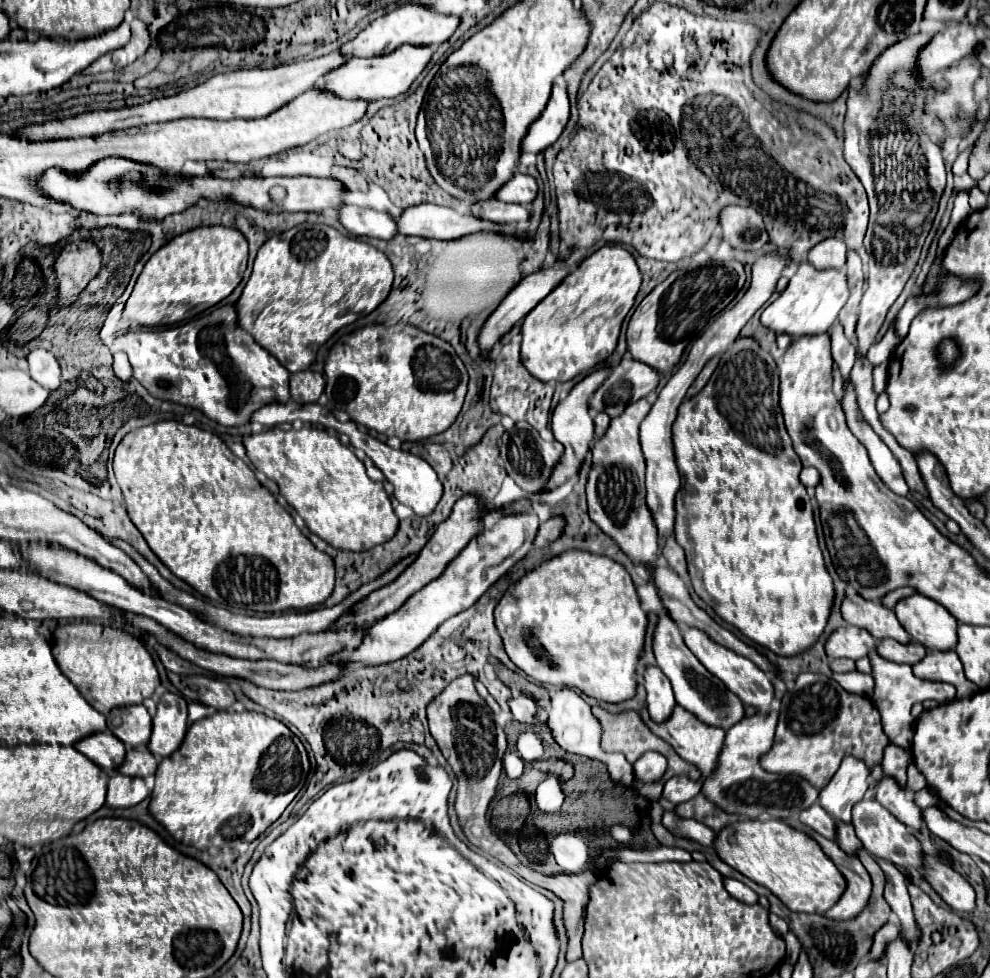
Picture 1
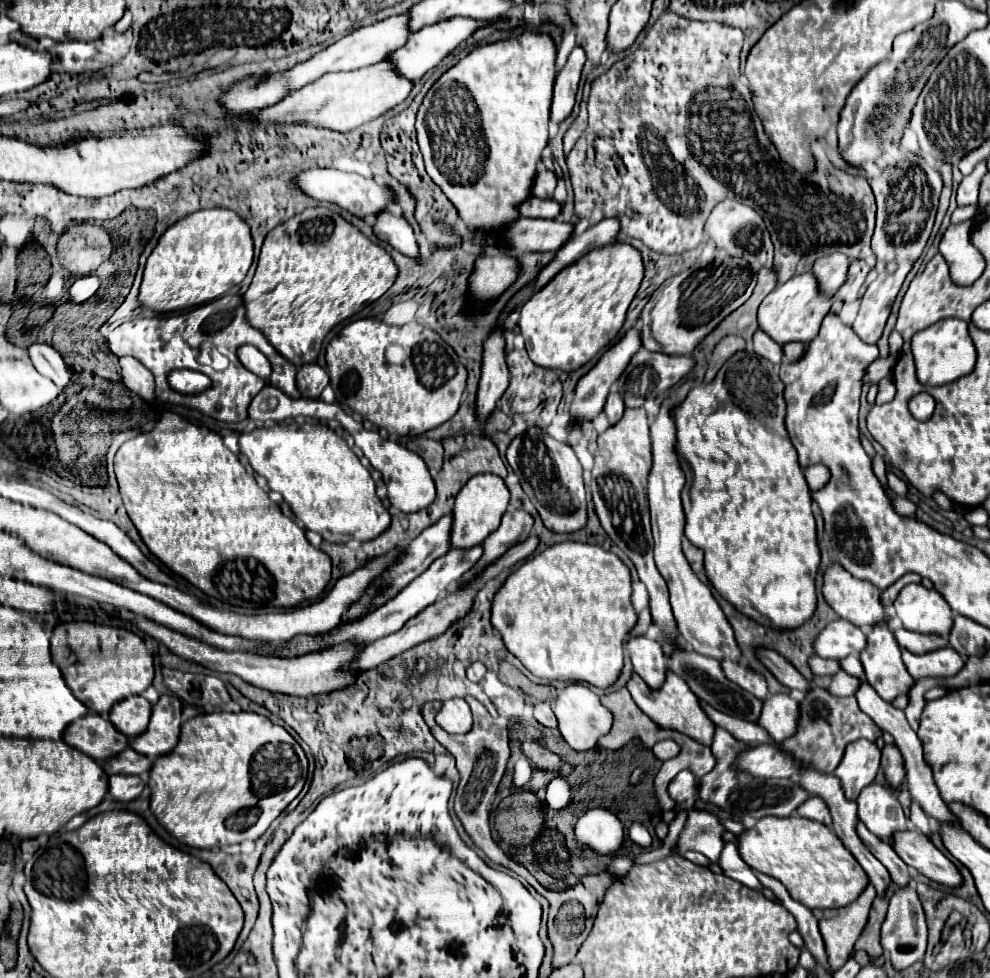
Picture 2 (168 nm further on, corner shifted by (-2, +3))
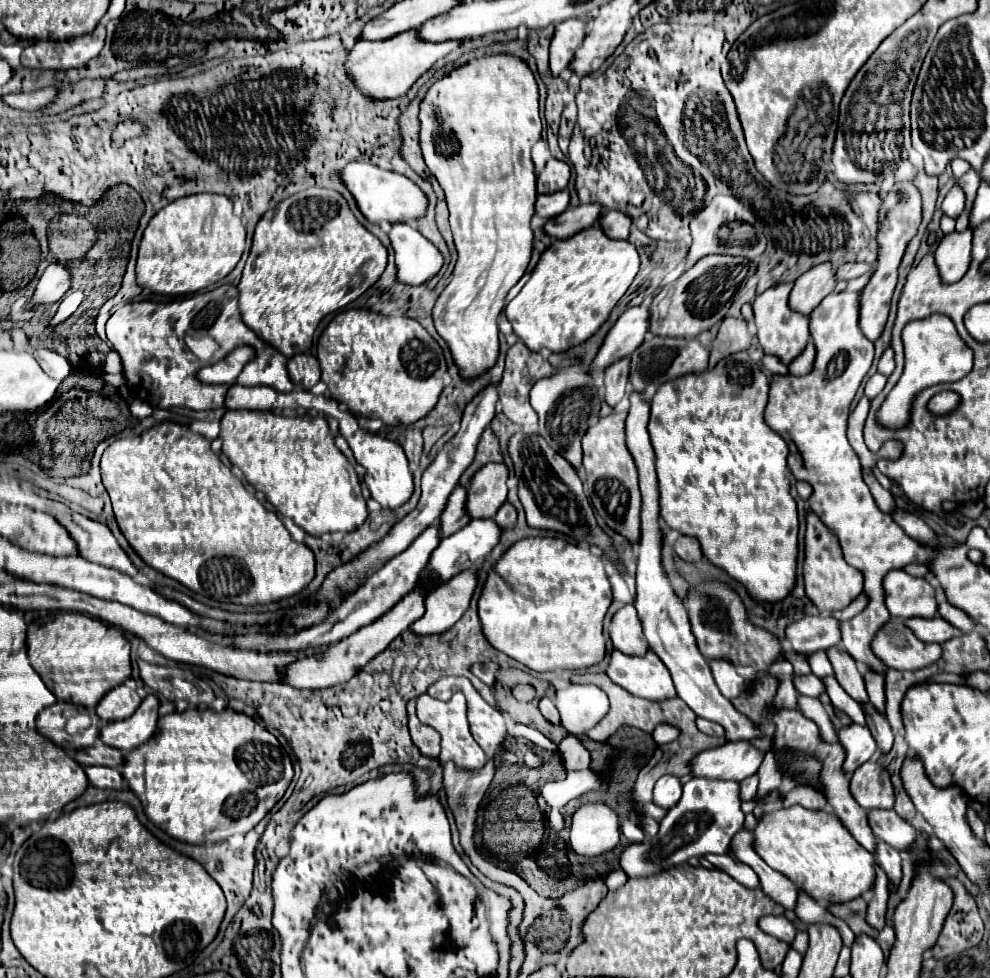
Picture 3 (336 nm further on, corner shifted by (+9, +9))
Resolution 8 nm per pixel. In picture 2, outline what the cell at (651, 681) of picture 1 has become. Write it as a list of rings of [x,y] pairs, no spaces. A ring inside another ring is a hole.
[[[645,635],[633,637],[627,641],[627,651],[633,663],[633,669],[647,681],[649,687],[659,689],[665,681],[667,671],[667,657],[659,641],[653,641]]]

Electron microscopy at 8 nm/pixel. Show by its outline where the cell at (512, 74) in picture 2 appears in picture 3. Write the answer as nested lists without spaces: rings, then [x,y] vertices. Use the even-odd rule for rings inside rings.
[[[510,53],[476,57],[454,67],[446,77],[430,85],[420,101],[420,149],[428,171],[440,183],[448,211],[458,261],[450,283],[434,305],[434,325],[448,343],[460,373],[476,377],[490,369],[498,357],[498,315],[508,291],[524,275],[532,253],[532,207],[536,201],[536,175],[532,147],[540,139],[538,83],[528,63]]]

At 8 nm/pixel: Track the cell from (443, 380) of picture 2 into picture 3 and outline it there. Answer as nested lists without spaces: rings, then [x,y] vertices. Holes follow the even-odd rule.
[[[348,309],[338,313],[318,339],[318,361],[322,367],[322,381],[336,401],[344,403],[348,411],[356,415],[382,419],[386,425],[412,425],[426,417],[438,403],[444,389],[442,377],[448,371],[440,345],[418,321],[404,315],[384,317],[370,309]]]

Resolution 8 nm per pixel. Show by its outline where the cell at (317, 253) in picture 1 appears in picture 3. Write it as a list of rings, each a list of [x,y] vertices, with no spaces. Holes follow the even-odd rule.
[[[320,187],[300,191],[264,213],[264,217],[256,225],[252,249],[238,283],[242,321],[262,341],[270,343],[288,359],[298,353],[308,353],[312,347],[312,335],[322,317],[356,301],[368,287],[372,287],[380,279],[384,269],[384,245],[356,221],[342,195],[332,189]]]

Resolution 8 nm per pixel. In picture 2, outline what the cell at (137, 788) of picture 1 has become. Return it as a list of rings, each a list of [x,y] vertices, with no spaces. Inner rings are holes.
[[[111,775],[109,777],[109,793],[117,801],[133,801],[141,795],[145,781],[137,775]]]

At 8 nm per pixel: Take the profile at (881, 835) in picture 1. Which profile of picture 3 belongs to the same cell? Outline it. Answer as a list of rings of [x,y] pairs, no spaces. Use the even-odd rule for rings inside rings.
[[[866,761],[854,771],[850,781],[850,793],[864,811],[894,807],[890,775],[876,761]]]

